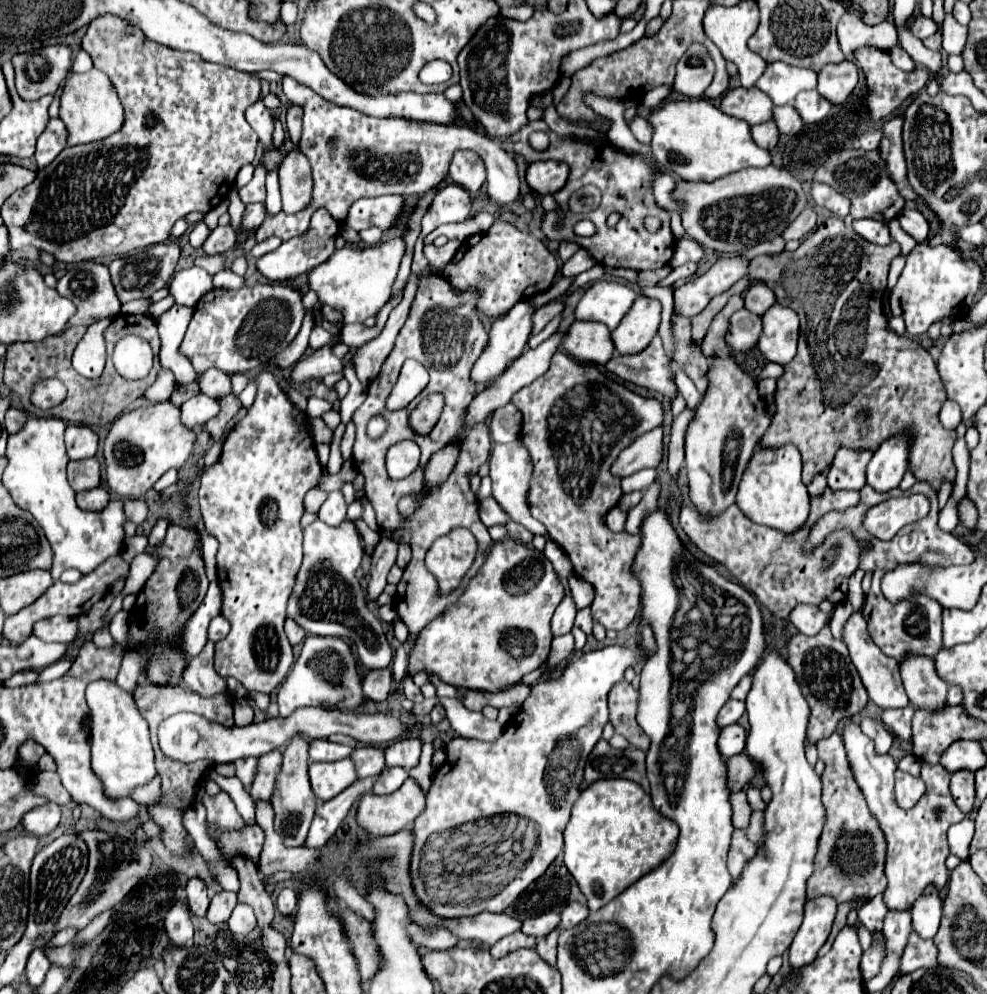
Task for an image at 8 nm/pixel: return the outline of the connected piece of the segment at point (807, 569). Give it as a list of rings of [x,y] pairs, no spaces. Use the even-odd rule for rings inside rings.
[[[831,488],[825,490],[823,496],[811,498],[811,514],[807,524],[795,532],[795,534],[783,534],[779,530],[753,524],[736,504],[733,504],[716,518],[699,514],[693,506],[681,508],[681,528],[691,538],[691,542],[705,552],[709,558],[713,558],[717,564],[725,566],[727,572],[745,588],[749,590],[755,600],[769,608],[773,616],[787,618],[795,604],[821,604],[823,600],[831,598],[837,590],[845,596],[847,580],[849,576],[859,568],[859,542],[851,534],[851,530],[835,530],[825,538],[823,544],[819,544],[813,552],[805,552],[805,542],[811,534],[811,526],[815,522],[831,512],[831,510],[847,510],[851,506],[859,504],[859,492],[855,490],[839,490],[833,492]],[[839,546],[837,560],[829,570],[821,570],[821,558],[831,548]]]

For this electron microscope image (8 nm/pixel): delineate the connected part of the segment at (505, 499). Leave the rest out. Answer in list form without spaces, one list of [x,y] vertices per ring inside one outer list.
[[[519,440],[509,442],[507,446],[495,444],[493,450],[491,450],[489,466],[491,466],[491,474],[489,474],[489,476],[491,476],[491,480],[493,480],[493,498],[495,498],[495,500],[501,504],[501,508],[509,514],[509,518],[515,520],[515,522],[519,522],[519,524],[523,524],[523,526],[525,526],[527,530],[531,530],[533,534],[541,534],[541,536],[545,536],[547,540],[551,540],[549,534],[547,534],[547,530],[545,530],[545,526],[531,516],[529,506],[527,506],[527,500],[525,500],[527,490],[529,490],[531,470],[533,470],[533,466],[531,466],[531,456],[527,454],[527,448],[525,448]]]

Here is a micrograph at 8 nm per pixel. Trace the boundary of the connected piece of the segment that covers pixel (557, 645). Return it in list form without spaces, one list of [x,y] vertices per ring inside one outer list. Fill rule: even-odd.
[[[565,634],[565,636],[553,638],[551,654],[549,654],[547,662],[545,662],[539,670],[535,670],[535,672],[531,672],[529,676],[525,676],[525,678],[523,678],[523,682],[537,682],[539,678],[547,676],[555,666],[559,666],[561,662],[565,662],[573,652],[575,652],[575,640],[573,640],[573,636],[571,636],[571,634]]]

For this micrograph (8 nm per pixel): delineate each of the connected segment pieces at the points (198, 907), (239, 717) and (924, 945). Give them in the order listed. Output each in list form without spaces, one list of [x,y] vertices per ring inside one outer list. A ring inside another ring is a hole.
[[[191,878],[187,882],[187,904],[195,916],[205,916],[207,906],[209,906],[209,894],[201,878]]]
[[[239,698],[233,702],[233,712],[235,712],[235,724],[237,726],[245,726],[245,724],[253,722],[253,710],[245,698]]]
[[[911,932],[909,942],[899,960],[899,974],[911,974],[917,968],[935,968],[937,966],[937,946],[933,940],[919,938]]]

